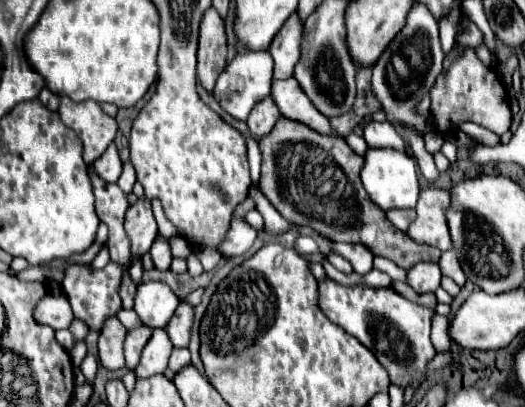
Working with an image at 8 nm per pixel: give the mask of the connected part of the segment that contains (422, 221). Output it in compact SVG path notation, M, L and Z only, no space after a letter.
M428 187L420 193L416 205L416 219L408 227L408 235L418 243L430 243L440 251L452 249L452 239L446 223L446 209L452 197L448 191L438 187Z

